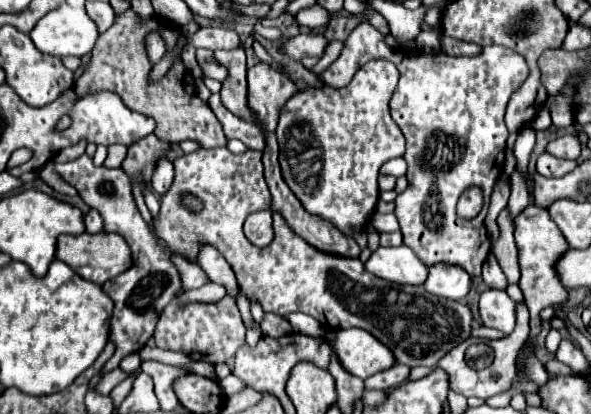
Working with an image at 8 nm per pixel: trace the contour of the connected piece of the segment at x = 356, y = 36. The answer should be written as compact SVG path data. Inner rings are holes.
M361 23L349 33L349 37L343 41L341 55L319 75L319 79L327 87L341 89L349 85L357 69L363 67L371 59L387 59L395 63L401 73L397 91L391 97L391 117L403 131L405 143L407 143L403 159L407 161L409 187L397 197L397 209L395 209L395 215L399 219L401 233L403 233L403 243L411 247L413 253L427 267L437 265L437 263L451 263L451 265L463 267L471 277L481 275L481 265L491 251L489 235L483 223L487 209L483 209L475 219L467 221L467 219L457 217L455 207L457 207L459 195L471 185L479 185L483 189L485 207L489 205L489 197L493 193L493 187L505 163L505 141L509 137L509 131L505 127L503 115L505 115L511 95L521 87L521 83L525 83L529 75L525 57L501 45L483 47L483 51L475 57L451 57L451 55L445 55L443 51L431 53L431 51L391 49L385 43L385 35L381 35L369 23Z

